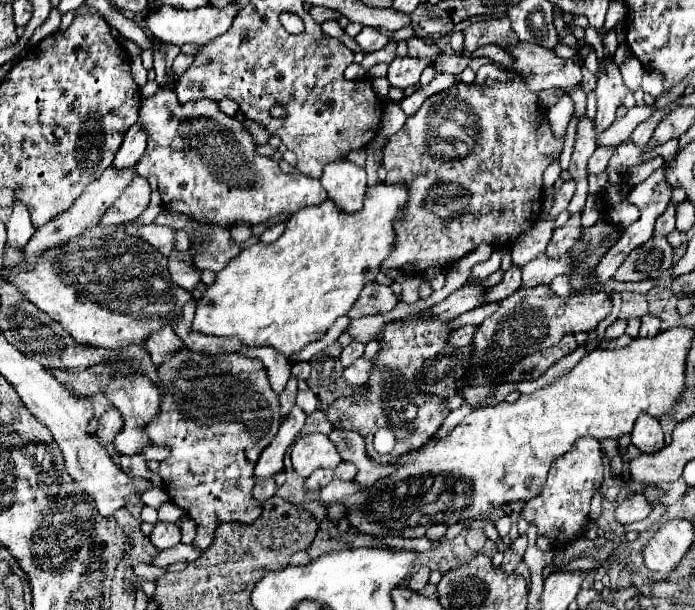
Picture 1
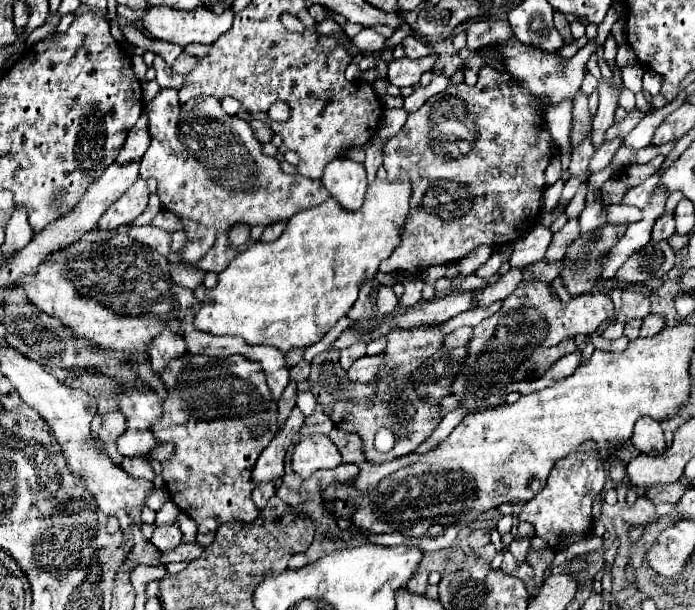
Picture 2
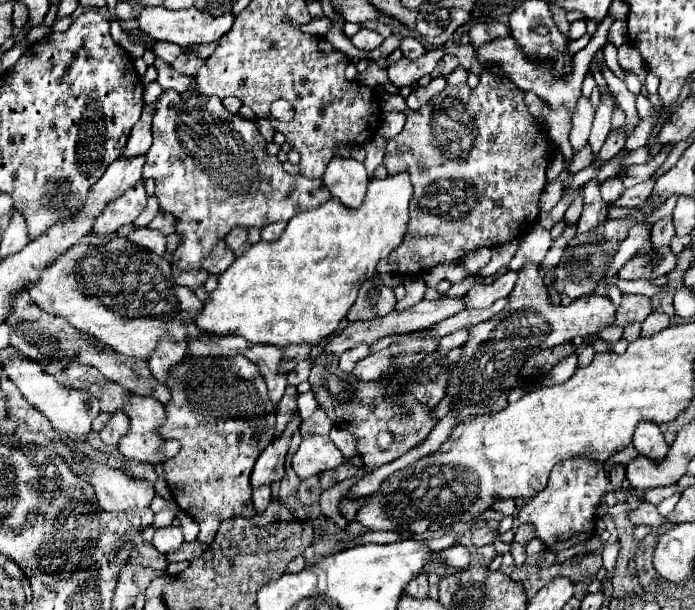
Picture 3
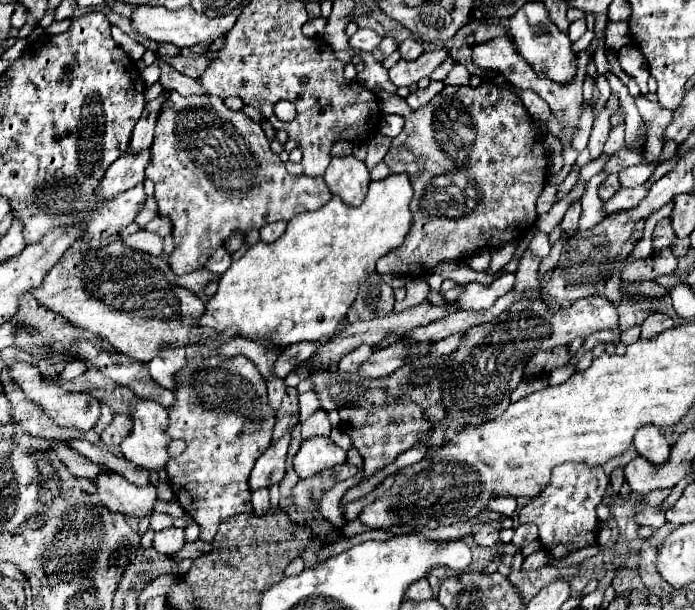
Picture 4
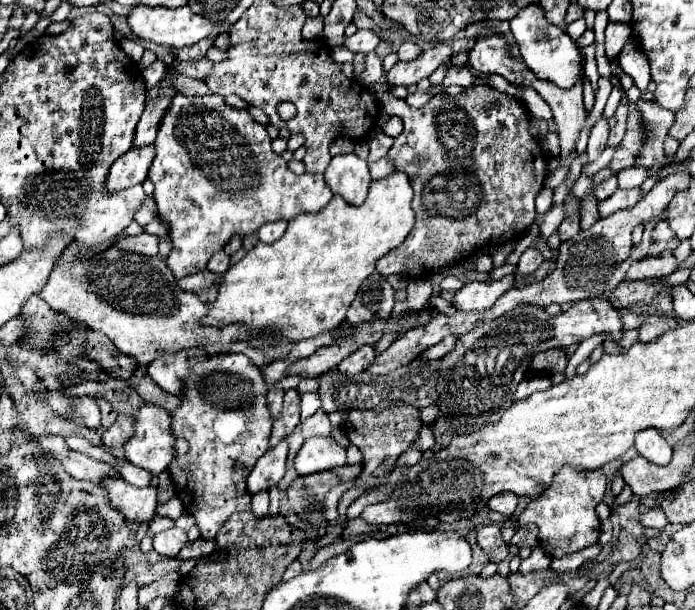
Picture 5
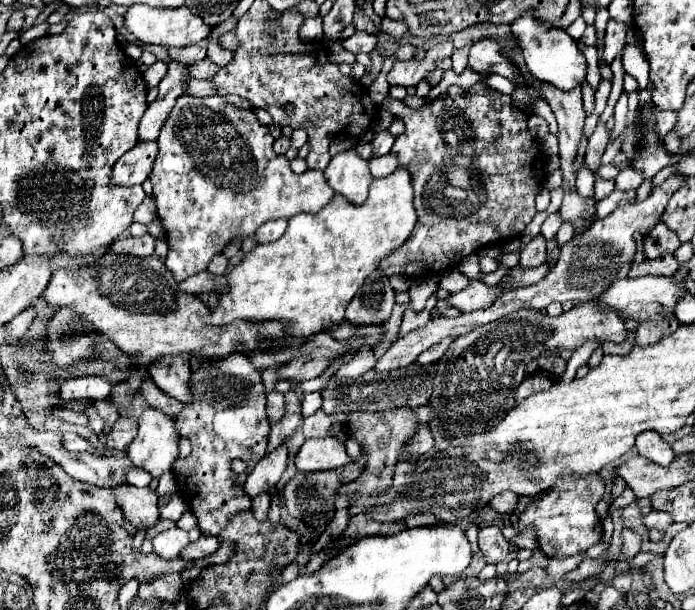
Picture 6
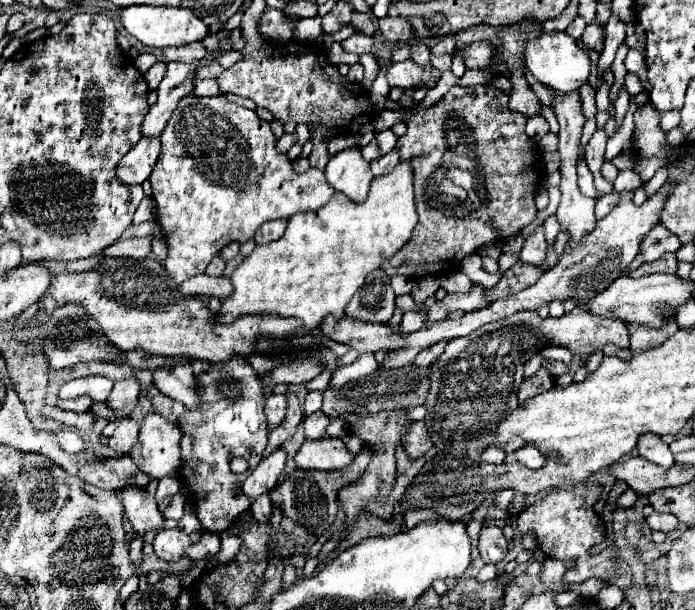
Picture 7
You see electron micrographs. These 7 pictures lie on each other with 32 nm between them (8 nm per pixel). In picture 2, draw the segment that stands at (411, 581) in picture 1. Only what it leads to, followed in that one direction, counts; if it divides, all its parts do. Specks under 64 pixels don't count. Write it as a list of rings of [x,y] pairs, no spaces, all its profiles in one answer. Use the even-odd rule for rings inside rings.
[[[418,568],[416,570],[416,576],[412,576],[412,580],[408,582],[408,590],[414,592],[414,594],[424,594],[426,592],[426,586],[428,586],[428,572],[424,568]]]

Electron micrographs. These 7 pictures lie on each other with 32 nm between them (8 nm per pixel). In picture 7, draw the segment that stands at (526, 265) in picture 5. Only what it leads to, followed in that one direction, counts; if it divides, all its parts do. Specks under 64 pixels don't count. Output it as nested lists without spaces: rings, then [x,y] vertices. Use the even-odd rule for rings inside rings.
[[[538,228],[536,234],[530,234],[524,242],[524,248],[520,252],[520,262],[522,264],[532,264],[532,266],[538,266],[544,262],[546,258],[546,238],[544,238],[544,232],[542,228]]]

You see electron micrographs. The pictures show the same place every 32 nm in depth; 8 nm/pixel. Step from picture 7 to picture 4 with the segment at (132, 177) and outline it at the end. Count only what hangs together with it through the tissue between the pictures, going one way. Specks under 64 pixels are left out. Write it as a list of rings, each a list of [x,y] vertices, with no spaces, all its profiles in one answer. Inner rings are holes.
[[[150,150],[138,152],[138,154],[124,154],[118,160],[114,160],[104,174],[104,180],[96,186],[96,200],[112,200],[112,196],[118,196],[118,192],[124,192],[128,188],[134,188],[138,182],[144,180],[144,166],[150,160]]]

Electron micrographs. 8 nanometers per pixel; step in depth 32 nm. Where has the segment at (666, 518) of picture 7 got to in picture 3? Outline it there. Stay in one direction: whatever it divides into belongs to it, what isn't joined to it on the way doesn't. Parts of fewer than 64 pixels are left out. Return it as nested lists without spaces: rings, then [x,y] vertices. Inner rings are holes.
[[[640,500],[638,506],[634,510],[628,512],[628,520],[634,522],[634,524],[646,524],[646,526],[658,526],[662,524],[662,516],[658,514],[656,506],[652,506],[650,502],[646,500]]]

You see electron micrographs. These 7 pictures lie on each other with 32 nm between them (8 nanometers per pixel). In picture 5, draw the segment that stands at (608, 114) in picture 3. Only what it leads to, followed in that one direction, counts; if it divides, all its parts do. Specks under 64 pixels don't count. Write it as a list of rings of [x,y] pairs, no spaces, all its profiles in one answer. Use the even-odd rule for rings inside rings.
[[[600,116],[600,120],[594,124],[592,132],[590,132],[590,140],[588,140],[588,160],[594,162],[602,150],[606,148],[606,140],[608,140],[608,132],[610,132],[610,126],[608,126],[608,118]]]

